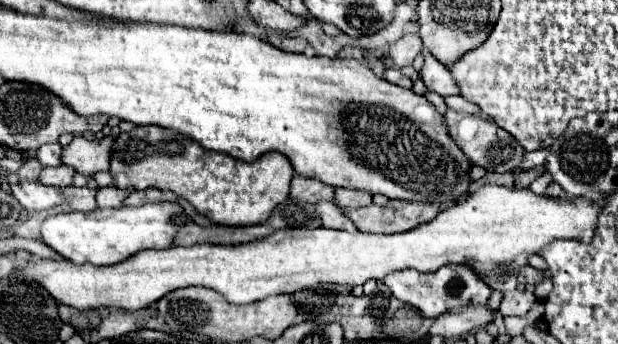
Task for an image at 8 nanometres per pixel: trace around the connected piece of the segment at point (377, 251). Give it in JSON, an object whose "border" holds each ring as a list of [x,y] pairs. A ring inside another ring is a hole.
{"border":[[[484,184],[476,192],[468,194],[462,202],[446,208],[434,220],[402,234],[362,234],[362,232],[344,232],[344,230],[330,230],[330,228],[314,228],[314,230],[294,230],[292,232],[274,232],[262,240],[236,244],[236,246],[222,246],[222,244],[196,244],[188,248],[172,246],[166,250],[142,250],[124,262],[112,266],[94,266],[94,264],[72,264],[68,260],[30,260],[18,262],[16,272],[24,272],[26,278],[38,282],[42,288],[54,296],[56,302],[66,304],[76,310],[92,310],[92,308],[122,308],[128,312],[148,308],[150,304],[158,302],[172,290],[182,286],[206,286],[218,290],[230,304],[250,304],[272,294],[294,294],[304,288],[314,288],[318,284],[336,282],[336,284],[364,284],[366,280],[382,280],[386,274],[416,268],[418,272],[434,272],[444,264],[470,264],[476,274],[492,288],[492,290],[514,290],[516,288],[516,268],[526,264],[530,254],[538,254],[542,246],[546,246],[554,238],[564,240],[582,240],[588,242],[594,234],[596,216],[602,208],[602,200],[590,202],[584,198],[576,200],[554,200],[546,196],[536,196],[530,190],[516,190],[496,184]]]}

